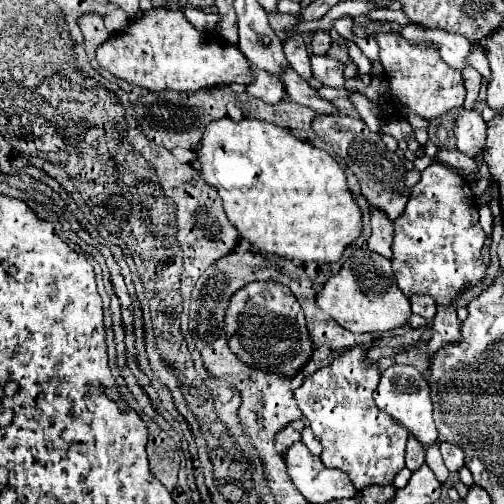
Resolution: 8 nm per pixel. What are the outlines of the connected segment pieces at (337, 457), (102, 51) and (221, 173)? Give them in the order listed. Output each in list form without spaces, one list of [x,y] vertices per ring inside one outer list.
[[[354,346],[336,356],[330,366],[310,374],[304,384],[294,390],[300,410],[324,446],[322,462],[328,468],[344,470],[358,490],[372,484],[392,484],[394,476],[405,467],[408,432],[376,408],[372,392],[378,380],[378,364],[366,360],[364,346]]]
[[[154,8],[148,10],[146,14],[134,18],[130,22],[130,26],[124,32],[114,34],[110,40],[106,40],[98,50],[96,50],[96,58],[98,64],[102,68],[106,68],[108,72],[112,72],[116,78],[126,80],[128,84],[136,84],[136,86],[144,86],[148,90],[176,90],[176,92],[186,92],[186,90],[198,90],[198,88],[212,88],[218,84],[252,84],[252,72],[248,78],[248,58],[240,52],[240,48],[236,46],[220,46],[218,42],[214,42],[216,38],[212,38],[210,34],[204,34],[200,30],[196,30],[186,16],[180,10],[168,10],[168,8]]]
[[[230,118],[214,120],[212,124],[208,124],[208,130],[202,138],[202,144],[200,144],[200,150],[198,150],[198,160],[202,162],[200,172],[202,172],[204,180],[220,192],[220,198],[224,202],[224,210],[226,210],[226,216],[230,218],[230,222],[238,228],[242,238],[246,238],[260,252],[282,256],[282,258],[288,258],[288,260],[302,260],[302,262],[312,262],[312,260],[314,262],[338,262],[342,258],[344,250],[362,234],[362,212],[360,212],[360,208],[358,208],[358,204],[356,204],[356,200],[354,200],[354,196],[352,196],[352,192],[346,184],[346,174],[344,174],[342,166],[326,150],[314,148],[312,144],[298,140],[286,128],[280,128],[280,126],[264,122],[264,120],[252,120],[252,118],[244,118],[240,122],[234,122]]]

